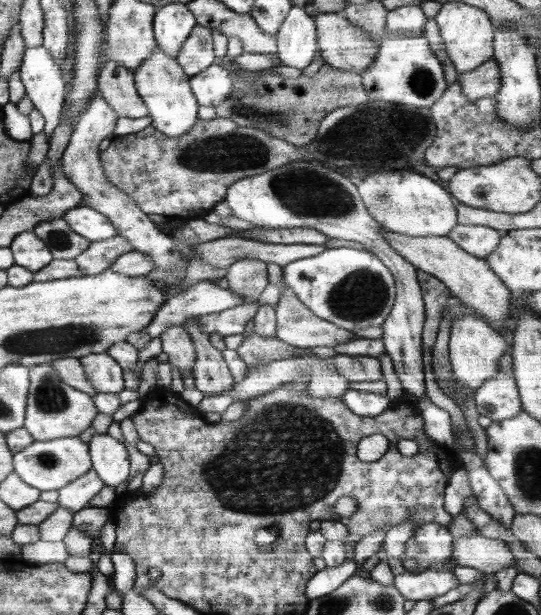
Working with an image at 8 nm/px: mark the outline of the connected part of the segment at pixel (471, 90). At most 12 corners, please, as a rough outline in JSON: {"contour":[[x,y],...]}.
{"contour":[[496,59],[461,73],[468,100],[494,97],[503,86]]}

